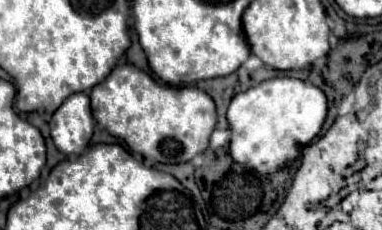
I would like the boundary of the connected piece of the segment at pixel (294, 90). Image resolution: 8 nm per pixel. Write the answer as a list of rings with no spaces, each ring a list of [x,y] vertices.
[[[289,76],[265,80],[259,86],[233,96],[229,104],[227,120],[233,132],[231,156],[255,172],[277,172],[291,164],[301,150],[311,144],[319,134],[325,116],[327,98],[317,86]]]

